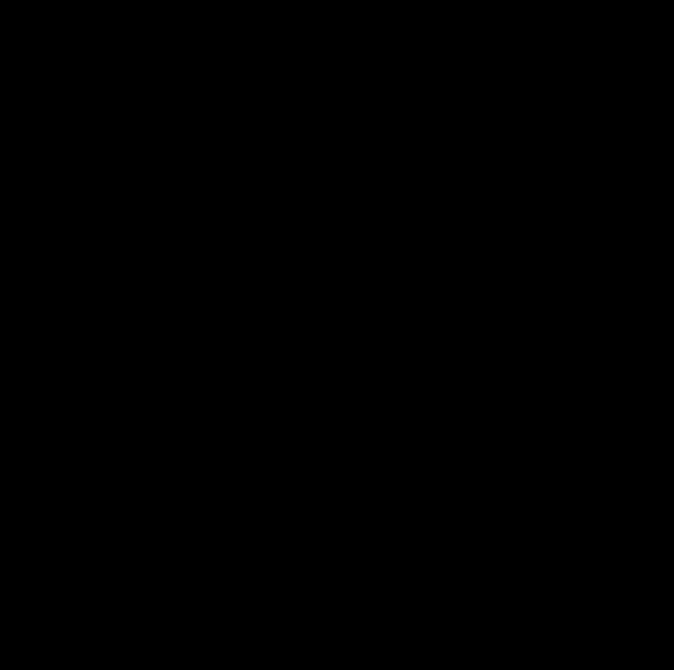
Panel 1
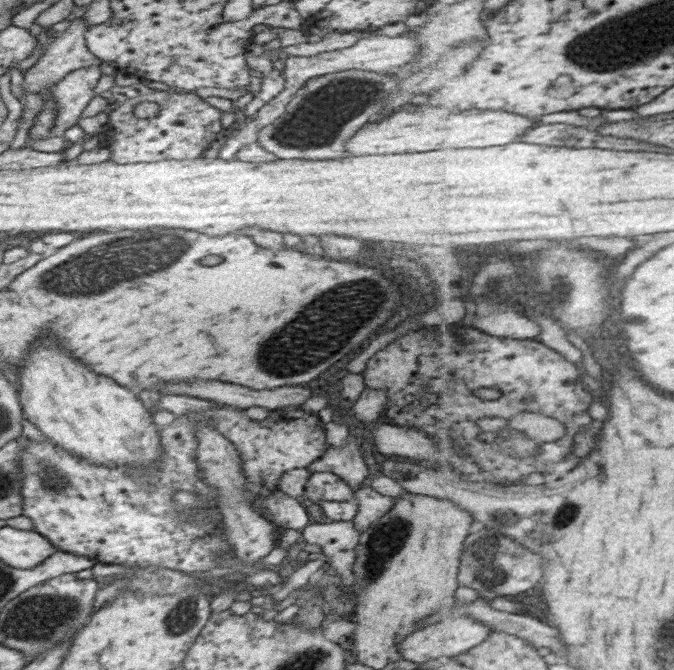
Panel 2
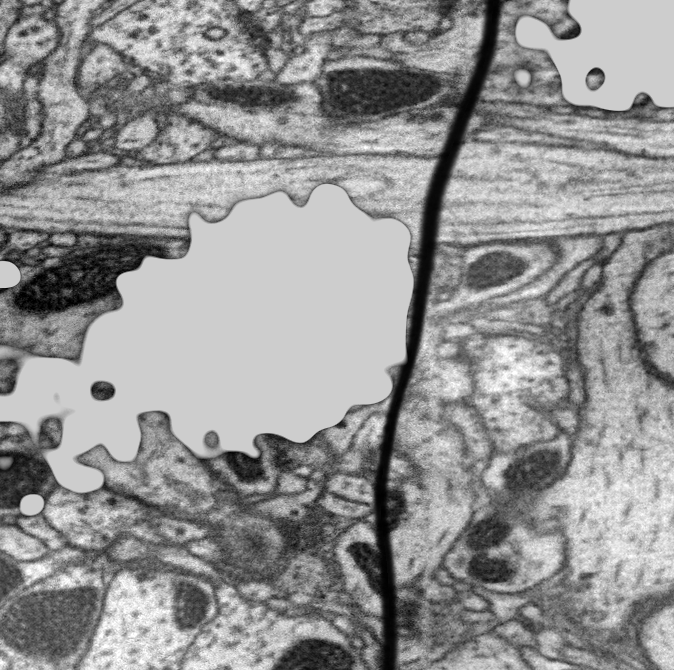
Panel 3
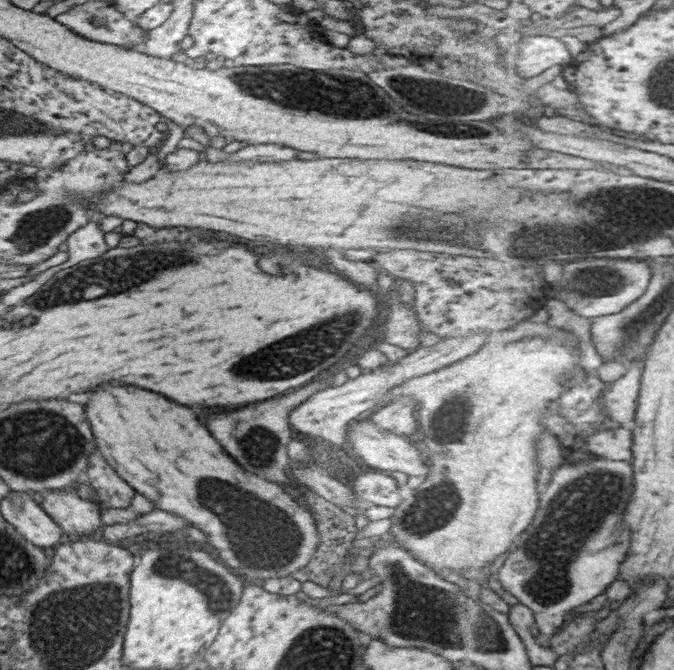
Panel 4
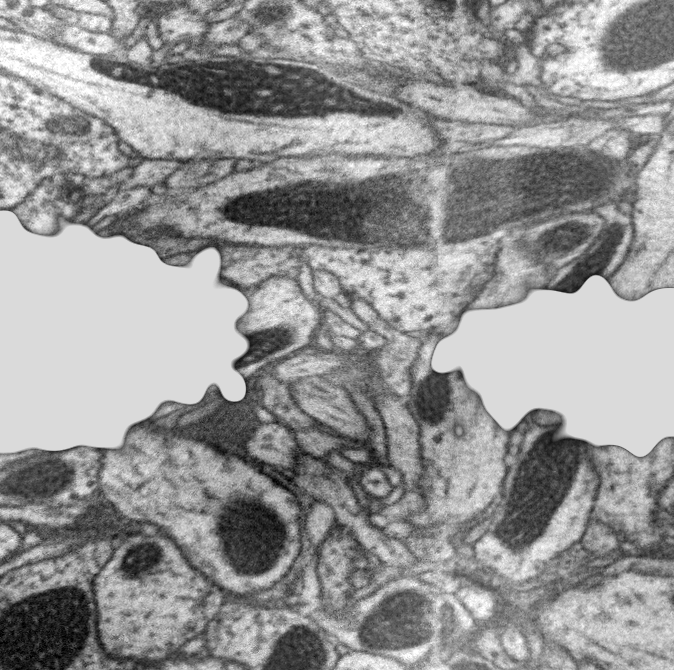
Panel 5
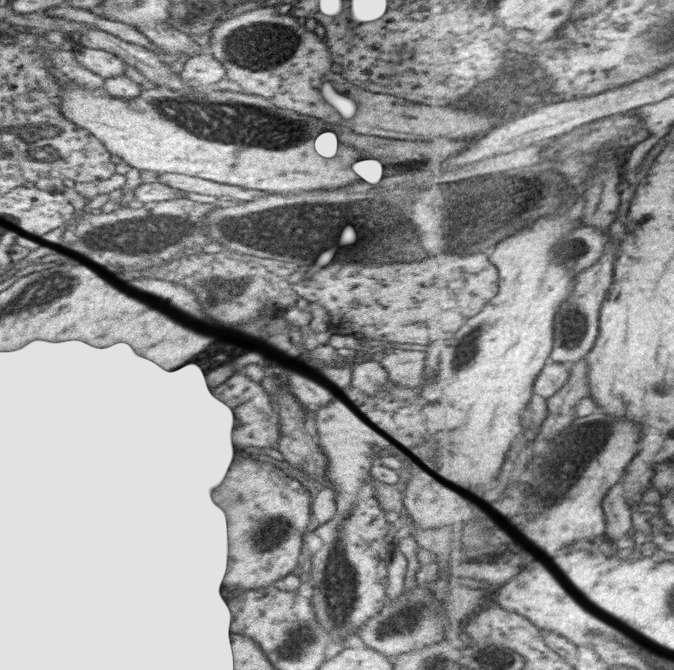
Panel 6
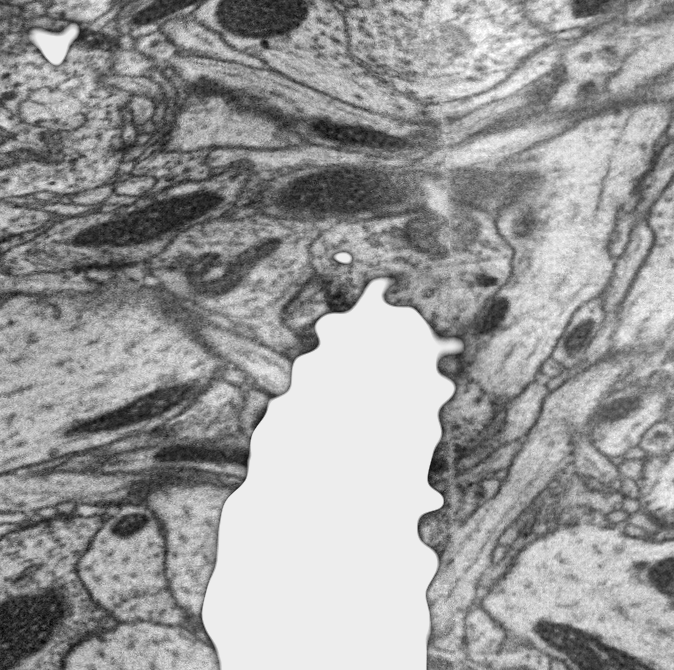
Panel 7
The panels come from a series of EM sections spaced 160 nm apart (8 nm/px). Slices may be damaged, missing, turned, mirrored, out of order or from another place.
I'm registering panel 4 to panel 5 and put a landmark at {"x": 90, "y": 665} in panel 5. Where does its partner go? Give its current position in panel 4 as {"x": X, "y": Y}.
{"x": 120, "y": 662}

